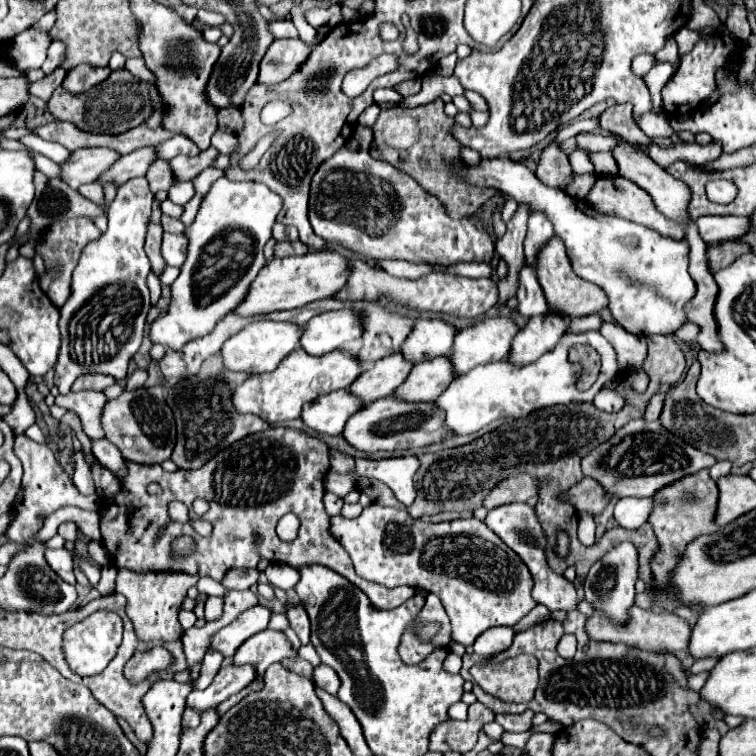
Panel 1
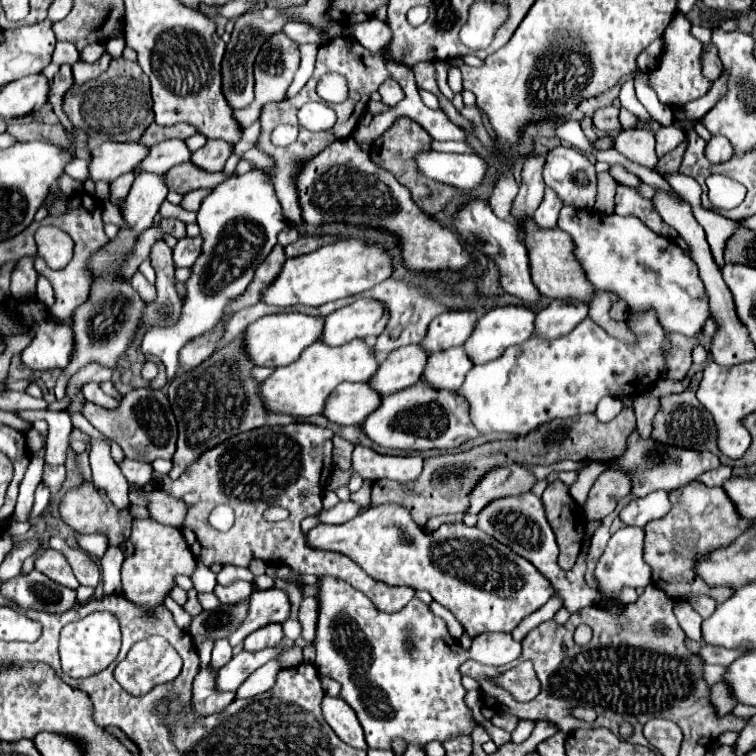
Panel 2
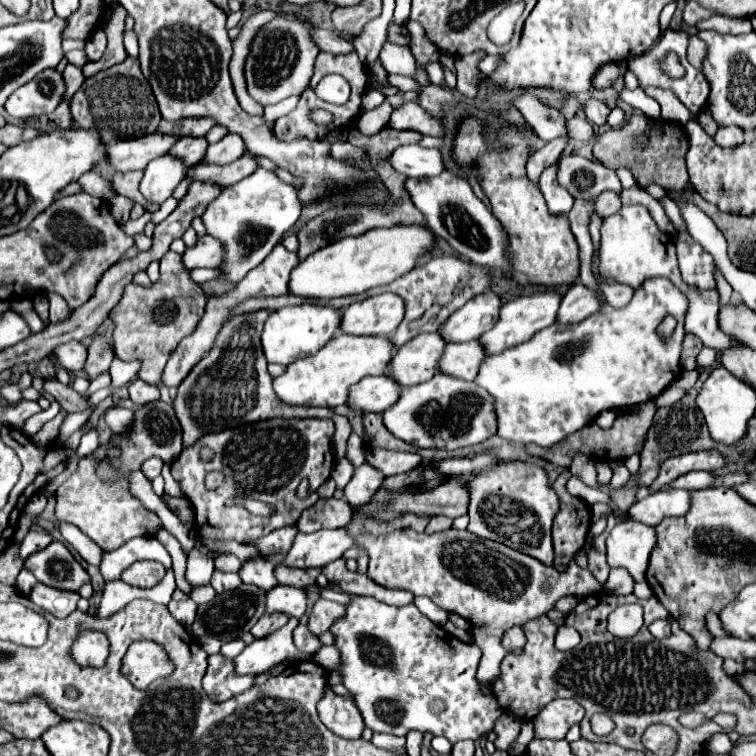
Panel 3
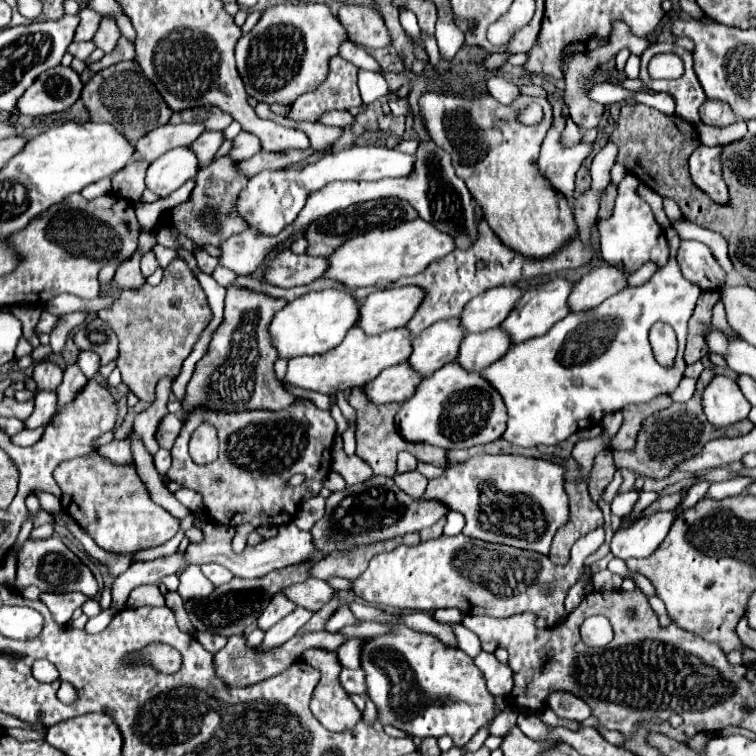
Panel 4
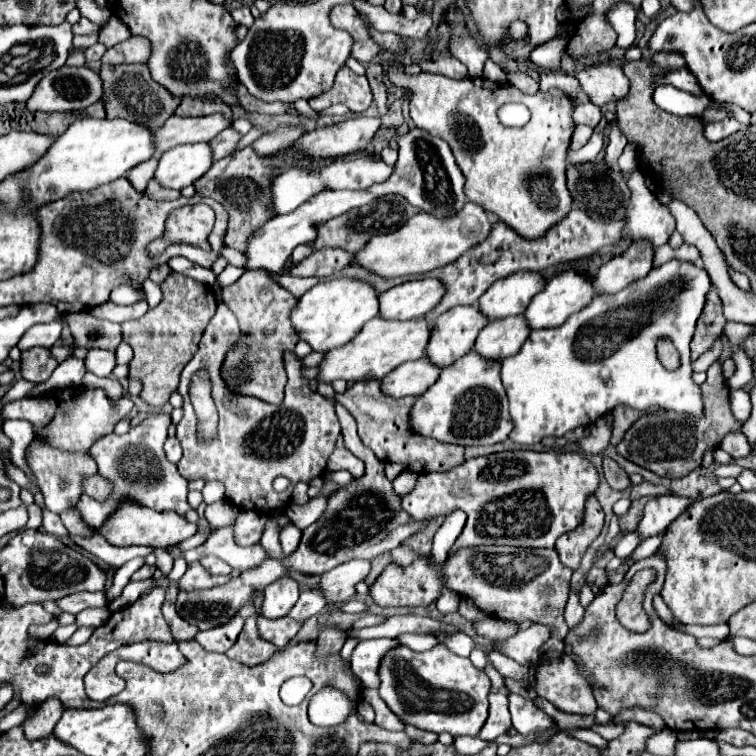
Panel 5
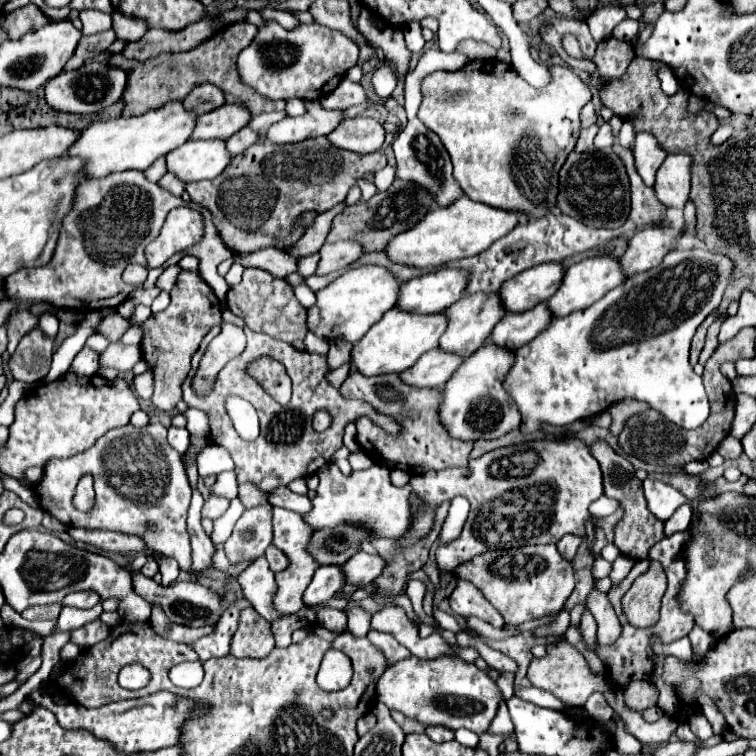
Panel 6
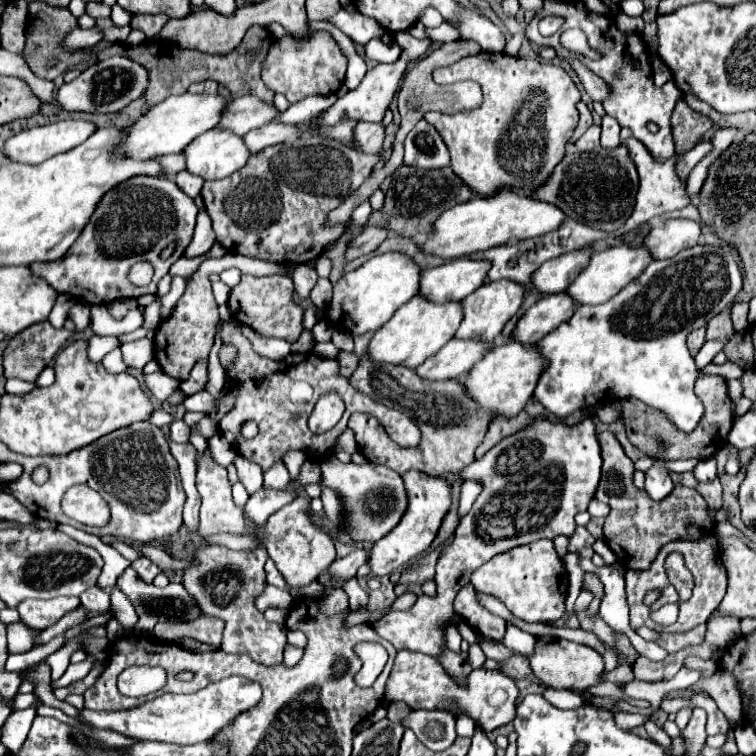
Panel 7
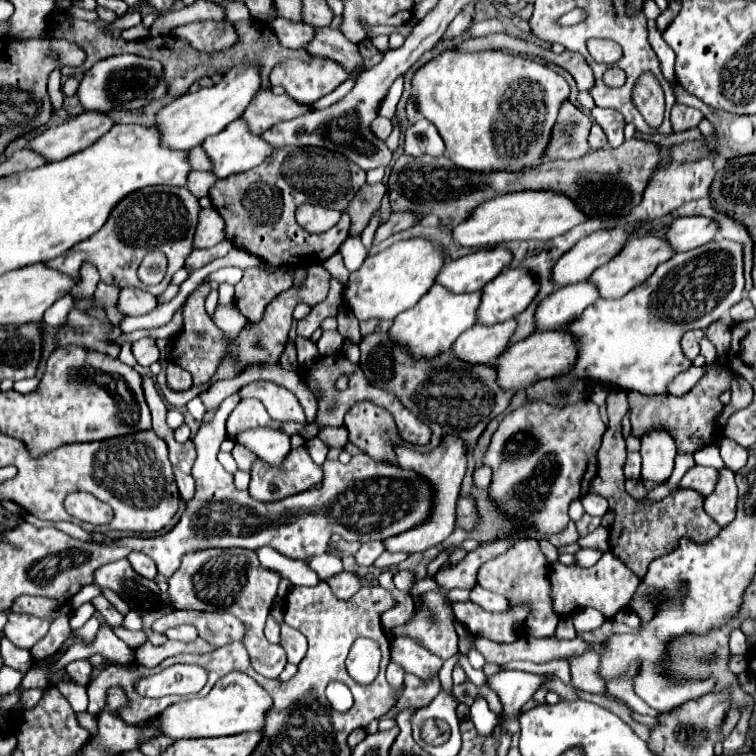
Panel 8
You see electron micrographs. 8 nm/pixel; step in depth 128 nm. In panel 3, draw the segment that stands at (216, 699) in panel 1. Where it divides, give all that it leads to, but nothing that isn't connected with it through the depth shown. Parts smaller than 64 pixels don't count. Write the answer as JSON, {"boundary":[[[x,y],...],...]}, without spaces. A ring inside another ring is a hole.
{"boundary":[[[290,618],[288,624],[284,624],[270,636],[258,638],[252,644],[248,644],[244,648],[244,652],[234,658],[236,672],[240,672],[240,674],[264,672],[264,670],[284,662],[286,658],[296,658],[296,660],[306,658],[308,660],[310,656],[300,656],[300,652],[296,652],[296,648],[294,648],[292,632],[296,626],[298,626],[298,618]]]}

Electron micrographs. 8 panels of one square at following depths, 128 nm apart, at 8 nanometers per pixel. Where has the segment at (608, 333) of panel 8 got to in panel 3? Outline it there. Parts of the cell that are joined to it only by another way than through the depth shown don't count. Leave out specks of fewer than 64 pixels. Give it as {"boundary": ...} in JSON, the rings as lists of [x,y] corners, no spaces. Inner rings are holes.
{"boundary":[[[662,276],[648,278],[624,308],[612,308],[610,304],[604,304],[600,312],[594,312],[578,324],[552,324],[532,336],[532,340],[510,348],[508,352],[488,356],[480,364],[480,372],[474,382],[486,388],[496,400],[498,436],[520,444],[532,442],[538,446],[554,446],[572,432],[578,432],[582,426],[594,422],[602,410],[632,408],[660,396],[682,374],[680,352],[686,332],[686,310],[688,298],[672,284],[672,280]],[[668,314],[674,316],[678,324],[670,340],[664,342],[656,334],[656,326]]]}

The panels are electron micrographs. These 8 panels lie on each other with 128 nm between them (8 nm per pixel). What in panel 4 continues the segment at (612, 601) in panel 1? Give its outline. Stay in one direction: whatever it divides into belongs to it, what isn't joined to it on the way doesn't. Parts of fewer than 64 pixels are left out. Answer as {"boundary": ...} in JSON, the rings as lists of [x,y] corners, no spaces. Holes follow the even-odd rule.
{"boundary":[[[660,510],[654,512],[652,516],[638,520],[632,528],[616,532],[610,544],[612,554],[622,560],[650,556],[662,544],[674,520],[676,520],[674,510]]]}

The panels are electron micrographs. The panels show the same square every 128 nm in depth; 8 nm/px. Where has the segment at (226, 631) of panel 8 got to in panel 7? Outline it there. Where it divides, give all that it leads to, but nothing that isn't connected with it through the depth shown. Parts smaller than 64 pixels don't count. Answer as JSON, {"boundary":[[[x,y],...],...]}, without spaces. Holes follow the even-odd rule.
{"boundary":[[[198,616],[192,622],[180,622],[180,624],[156,624],[156,638],[158,640],[176,640],[176,638],[192,638],[198,642],[204,642],[212,648],[220,648],[224,630],[224,620],[214,616]]]}

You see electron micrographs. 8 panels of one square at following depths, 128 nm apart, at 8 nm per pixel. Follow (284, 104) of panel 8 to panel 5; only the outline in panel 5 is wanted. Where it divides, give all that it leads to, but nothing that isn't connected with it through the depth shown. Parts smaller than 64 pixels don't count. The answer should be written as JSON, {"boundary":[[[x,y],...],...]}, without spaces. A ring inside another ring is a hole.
{"boundary":[[[212,114],[212,116],[202,116],[202,118],[170,116],[166,124],[154,134],[154,144],[156,144],[154,158],[160,158],[162,152],[178,144],[210,142],[214,136],[218,136],[222,130],[230,126],[232,122],[224,118],[222,114]]]}

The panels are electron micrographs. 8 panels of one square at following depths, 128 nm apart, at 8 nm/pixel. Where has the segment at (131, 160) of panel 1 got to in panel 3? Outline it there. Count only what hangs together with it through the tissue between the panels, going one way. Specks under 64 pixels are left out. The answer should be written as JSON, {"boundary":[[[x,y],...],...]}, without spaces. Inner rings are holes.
{"boundary":[[[184,136],[184,138],[180,138],[180,144],[176,144],[176,148],[170,150],[170,154],[184,156],[184,164],[194,166],[206,156],[206,148],[208,148],[208,142],[204,138]]]}

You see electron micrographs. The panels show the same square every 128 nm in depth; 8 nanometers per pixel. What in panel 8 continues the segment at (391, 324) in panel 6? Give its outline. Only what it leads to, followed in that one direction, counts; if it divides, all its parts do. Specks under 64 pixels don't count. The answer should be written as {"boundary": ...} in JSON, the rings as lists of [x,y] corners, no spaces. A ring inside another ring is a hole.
{"boundary":[[[434,284],[430,292],[416,304],[416,308],[400,312],[396,316],[394,326],[390,328],[390,336],[398,344],[406,344],[406,348],[414,356],[434,356],[438,352],[450,350],[456,338],[476,324],[476,310],[480,306],[480,292],[472,294],[454,294],[448,288]]]}

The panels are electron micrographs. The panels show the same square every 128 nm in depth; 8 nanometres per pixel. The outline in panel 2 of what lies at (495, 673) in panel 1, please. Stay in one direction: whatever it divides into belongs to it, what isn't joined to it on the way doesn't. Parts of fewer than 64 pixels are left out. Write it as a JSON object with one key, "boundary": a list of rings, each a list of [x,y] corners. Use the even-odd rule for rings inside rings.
{"boundary":[[[520,662],[516,668],[498,676],[494,682],[506,688],[518,702],[528,702],[540,692],[540,682],[536,680],[536,672],[530,662]]]}

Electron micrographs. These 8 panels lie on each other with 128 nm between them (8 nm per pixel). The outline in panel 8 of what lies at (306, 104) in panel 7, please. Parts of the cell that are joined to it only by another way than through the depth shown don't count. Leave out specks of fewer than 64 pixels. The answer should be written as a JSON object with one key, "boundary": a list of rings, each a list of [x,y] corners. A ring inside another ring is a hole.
{"boundary":[[[348,78],[345,82],[343,82],[336,90],[328,94],[328,96],[324,96],[324,98],[320,98],[320,102],[318,104],[314,104],[312,108],[316,110],[316,108],[326,108],[326,106],[330,106],[330,104],[336,103],[338,100],[342,99],[350,90],[354,87],[354,80],[352,78]]]}

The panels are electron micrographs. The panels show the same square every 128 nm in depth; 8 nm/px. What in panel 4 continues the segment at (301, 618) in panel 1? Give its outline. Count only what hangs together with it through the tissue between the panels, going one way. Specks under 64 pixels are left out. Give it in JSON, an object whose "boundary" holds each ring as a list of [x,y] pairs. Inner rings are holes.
{"boundary":[[[342,606],[342,608],[338,608],[334,614],[332,614],[332,618],[328,620],[328,624],[326,624],[326,630],[328,632],[338,632],[340,628],[344,628],[344,626],[354,626],[354,624],[358,624],[360,620],[358,618],[354,618],[354,614],[350,612],[350,608],[348,606]]]}

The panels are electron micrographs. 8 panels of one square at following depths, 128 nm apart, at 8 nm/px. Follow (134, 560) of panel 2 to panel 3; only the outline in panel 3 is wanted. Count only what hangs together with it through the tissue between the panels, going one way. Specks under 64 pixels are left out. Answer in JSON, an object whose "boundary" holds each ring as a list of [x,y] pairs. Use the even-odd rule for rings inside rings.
{"boundary":[[[140,560],[122,572],[122,582],[140,588],[152,588],[164,578],[164,566],[156,560]]]}

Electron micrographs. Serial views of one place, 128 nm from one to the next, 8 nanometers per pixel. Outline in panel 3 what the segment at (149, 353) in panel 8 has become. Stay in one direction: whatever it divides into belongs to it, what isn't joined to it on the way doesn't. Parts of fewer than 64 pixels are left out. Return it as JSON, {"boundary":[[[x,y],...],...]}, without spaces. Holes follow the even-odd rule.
{"boundary":[[[68,342],[68,344],[60,344],[54,352],[54,356],[58,356],[58,360],[62,362],[62,366],[68,372],[80,372],[84,368],[86,362],[86,346],[82,342]]]}

